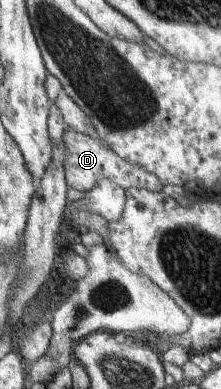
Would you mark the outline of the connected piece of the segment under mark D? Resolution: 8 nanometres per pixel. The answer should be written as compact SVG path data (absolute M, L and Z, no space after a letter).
M67 128L64 139L65 149L67 150L65 173L69 188L90 192L98 184L98 181L107 178L126 191L131 188L145 188L152 192L162 192L162 189L164 189L163 182L154 173L151 173L142 165L120 157L104 142L101 143L100 137L90 136Z

